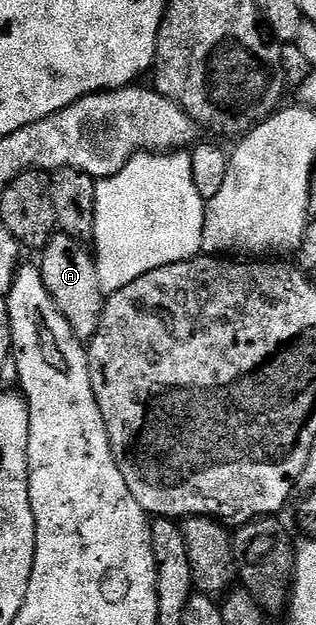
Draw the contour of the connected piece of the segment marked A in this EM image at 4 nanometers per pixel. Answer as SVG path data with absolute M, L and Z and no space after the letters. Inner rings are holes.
M65 232L55 233L50 243L41 251L40 269L56 309L68 320L79 339L89 340L94 337L102 322L104 291L98 279L98 263L89 249L81 246L79 239Z

